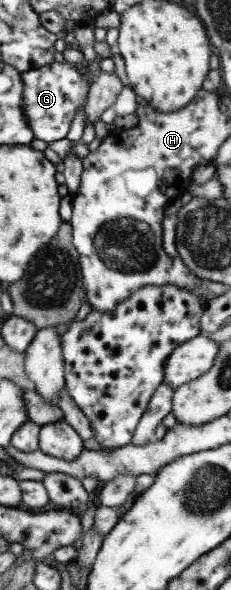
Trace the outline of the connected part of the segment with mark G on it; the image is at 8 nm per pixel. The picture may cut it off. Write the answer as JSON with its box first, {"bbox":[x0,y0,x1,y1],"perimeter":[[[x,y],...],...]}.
{"bbox":[18,59,101,144],"perimeter":[[[84,59],[82,62],[89,69],[87,77],[78,72],[76,64],[66,61],[62,61],[62,63],[54,62],[31,71],[18,73],[20,80],[22,80],[24,119],[26,124],[30,126],[34,139],[40,139],[40,141],[49,144],[66,138],[74,113],[85,104],[88,87],[101,71],[99,63],[94,59]]]}

